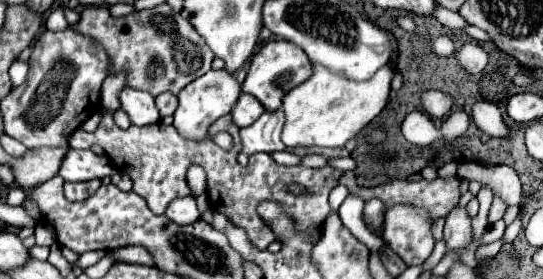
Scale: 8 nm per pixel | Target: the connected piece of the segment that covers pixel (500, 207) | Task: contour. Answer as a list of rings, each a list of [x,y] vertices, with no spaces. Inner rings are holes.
[[[495,198],[495,200],[493,200],[493,204],[491,204],[491,210],[489,210],[489,224],[495,224],[497,220],[501,220],[501,218],[503,218],[505,208],[507,208],[507,204],[505,204],[505,202],[501,202],[499,198]]]

